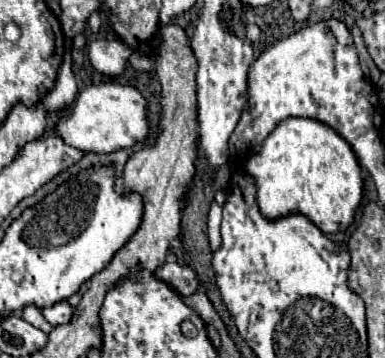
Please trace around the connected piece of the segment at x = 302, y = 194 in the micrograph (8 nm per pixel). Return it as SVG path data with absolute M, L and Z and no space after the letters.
M289 117L245 159L243 171L255 181L257 205L267 219L303 213L321 233L345 231L363 197L363 177L355 153L331 127L319 121Z

